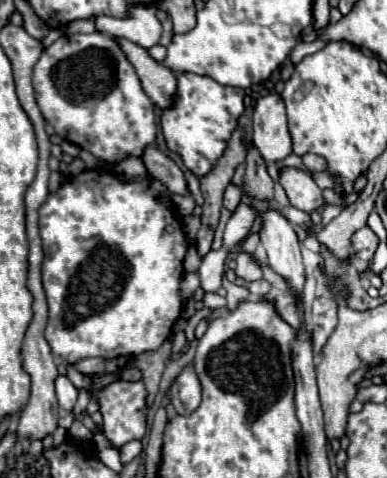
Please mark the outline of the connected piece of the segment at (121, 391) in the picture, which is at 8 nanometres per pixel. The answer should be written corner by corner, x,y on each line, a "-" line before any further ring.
118,379
118,381
104,385
100,391
96,391
100,413
104,417
102,433
108,437
108,441
116,449
126,445
128,441
134,441
134,439
140,441
144,437
144,433
146,433
146,411
148,411
146,395
148,395
148,391
146,391
142,379
138,379
138,381

